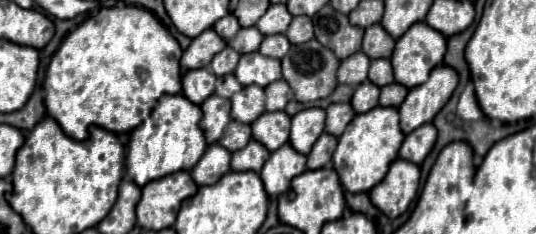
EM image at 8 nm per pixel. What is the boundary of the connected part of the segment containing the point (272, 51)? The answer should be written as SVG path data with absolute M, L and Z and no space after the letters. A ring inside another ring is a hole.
M274 35L274 37L264 37L262 45L260 45L260 53L266 57L274 57L274 59L282 59L290 49L290 41L286 35Z

